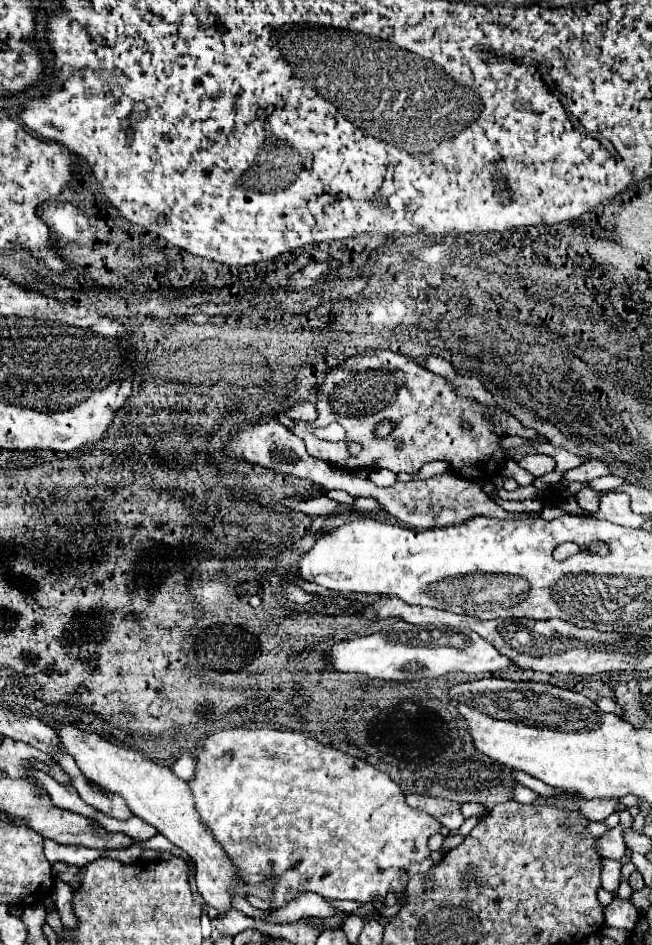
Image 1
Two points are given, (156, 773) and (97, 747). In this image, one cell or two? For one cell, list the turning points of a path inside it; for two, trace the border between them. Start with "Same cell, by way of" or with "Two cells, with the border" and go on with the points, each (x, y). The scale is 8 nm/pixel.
Same cell, by way of (154, 776)

